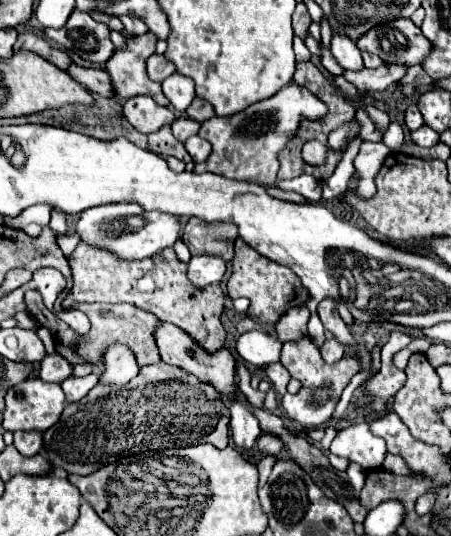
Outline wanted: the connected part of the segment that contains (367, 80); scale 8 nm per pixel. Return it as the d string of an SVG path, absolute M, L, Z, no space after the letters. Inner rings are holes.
M384 65L380 69L344 71L344 79L350 81L358 91L384 91L388 85L400 81L406 73L406 65Z

